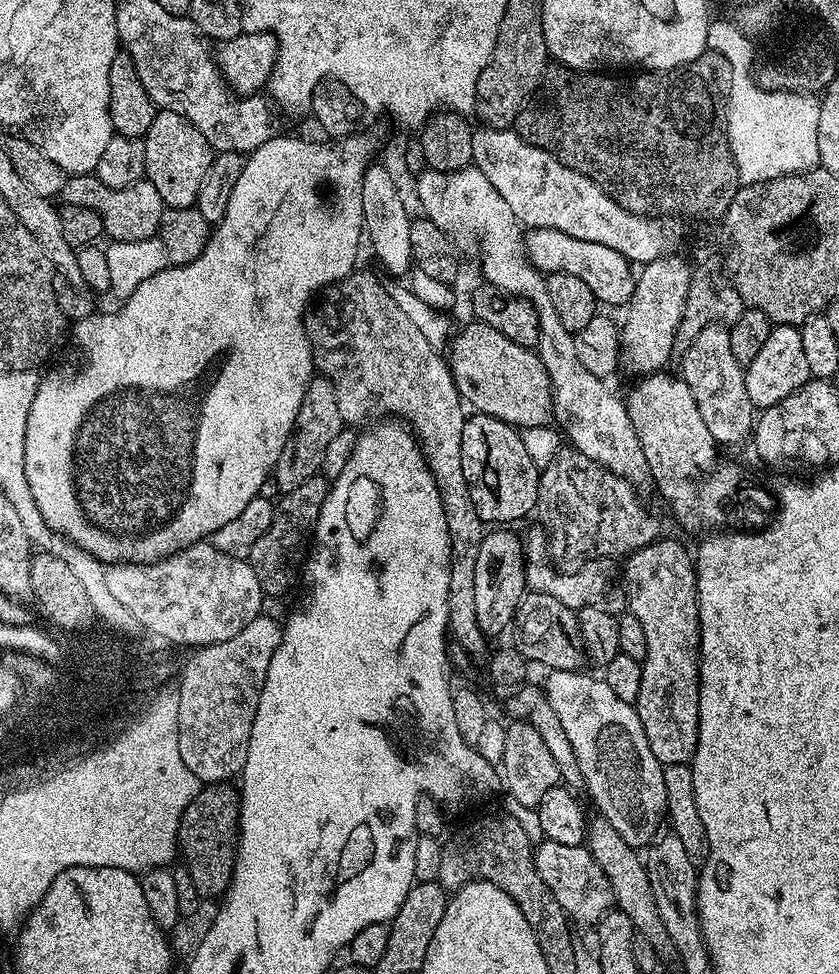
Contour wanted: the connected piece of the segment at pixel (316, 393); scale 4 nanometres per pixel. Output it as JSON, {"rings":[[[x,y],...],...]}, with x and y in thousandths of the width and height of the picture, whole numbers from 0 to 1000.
{"rings":[[[372,388],[362,399],[360,417],[353,426],[353,437],[348,449],[341,454],[336,466],[331,466],[331,474],[324,482],[323,492],[331,495],[335,506],[350,503],[350,499],[360,499],[371,489],[381,485],[384,466],[396,451],[408,443],[408,432],[403,425],[403,413],[396,399],[396,393],[385,388]]]}

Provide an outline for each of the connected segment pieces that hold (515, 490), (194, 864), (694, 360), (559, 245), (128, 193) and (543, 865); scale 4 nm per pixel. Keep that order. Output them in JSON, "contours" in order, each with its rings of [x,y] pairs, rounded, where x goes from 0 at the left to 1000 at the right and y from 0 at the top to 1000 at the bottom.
{"contours":[[[[563,425],[554,430],[551,437],[551,487],[555,487],[555,499],[560,503],[565,524],[578,539],[605,540],[609,534],[620,534],[633,526],[635,529],[641,522],[644,486],[645,482],[632,474],[632,466],[627,466],[627,458],[622,458],[620,444],[614,438],[573,425]]],[[[275,804],[251,805],[246,808],[241,815],[236,815],[224,823],[219,833],[213,835],[215,847],[209,847],[209,866],[215,871],[215,879],[218,890],[223,891],[231,910],[238,915],[240,921],[266,921],[277,903],[277,894],[281,884],[281,867],[286,863],[286,818]]],[[[862,332],[847,333],[822,351],[813,363],[815,382],[813,389],[822,396],[827,413],[832,413],[832,425],[841,433],[841,441],[853,452],[855,457],[882,456],[893,451],[899,438],[899,420],[894,405],[889,405],[888,379],[870,363],[870,343]]],[[[635,234],[628,241],[622,246],[623,258],[644,280],[685,281],[687,284],[694,285],[694,290],[698,290],[698,294],[703,294],[703,298],[716,313],[744,314],[756,302],[758,283],[754,272],[745,263],[737,261],[737,257],[727,257],[727,253],[718,253],[713,248],[679,244],[679,240],[670,240],[670,236],[664,234]]],[[[113,179],[82,180],[76,186],[74,205],[76,209],[103,211],[107,216],[112,216],[117,220],[117,224],[122,224],[124,242],[130,247],[145,249],[169,248],[172,245],[185,243],[191,237],[193,220],[198,213],[188,195],[184,195],[184,191],[174,183],[160,187],[160,191],[150,191],[145,195],[136,197],[131,193],[124,193]]],[[[645,861],[638,868],[636,882],[641,897],[646,897],[646,903],[656,910],[656,918],[665,922],[670,934],[688,950],[709,951],[723,936],[731,935],[734,926],[732,914],[718,889],[713,889],[700,870],[689,867],[675,869],[670,864]]]]}

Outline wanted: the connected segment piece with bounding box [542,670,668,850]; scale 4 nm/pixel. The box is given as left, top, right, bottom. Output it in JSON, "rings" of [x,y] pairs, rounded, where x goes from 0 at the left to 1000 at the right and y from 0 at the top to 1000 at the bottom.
{"rings":[[[658,688],[652,693],[653,699],[646,702],[648,713],[665,733],[665,741],[670,741],[679,776],[691,787],[691,797],[710,824],[709,833],[741,856],[752,871],[763,873],[776,868],[788,853],[787,845],[794,842],[794,803],[791,785],[779,778],[757,726],[741,721],[714,693],[700,694],[695,688]]]}

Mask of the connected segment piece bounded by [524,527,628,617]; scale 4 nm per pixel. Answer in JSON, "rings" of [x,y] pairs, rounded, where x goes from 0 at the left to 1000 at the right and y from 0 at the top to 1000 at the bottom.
{"rings":[[[634,542],[625,550],[626,603],[633,608],[656,610],[682,628],[695,624],[722,626],[728,632],[738,633],[749,623],[749,610],[737,594],[737,579],[729,573],[702,573],[692,576],[687,586],[670,587],[656,581],[653,573],[653,550],[645,542]]]}

